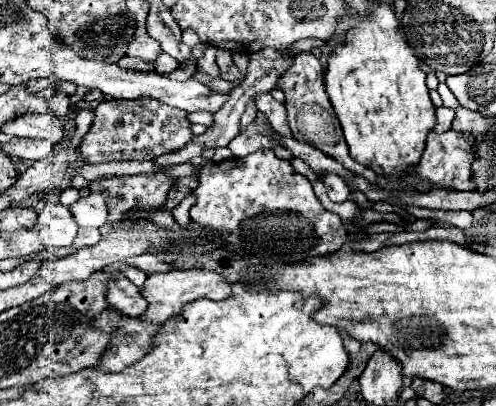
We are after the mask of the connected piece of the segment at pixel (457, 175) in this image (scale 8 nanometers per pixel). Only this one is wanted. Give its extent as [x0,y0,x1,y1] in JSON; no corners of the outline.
[412,129,476,191]

